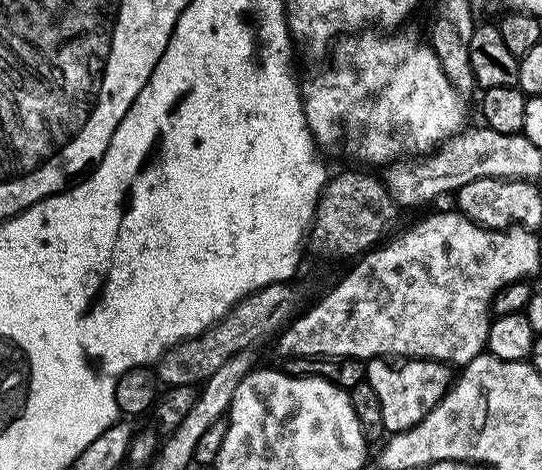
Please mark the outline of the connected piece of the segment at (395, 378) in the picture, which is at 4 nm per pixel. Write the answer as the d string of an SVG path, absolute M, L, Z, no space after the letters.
M373 358L366 363L367 376L365 381L377 392L377 400L381 400L381 420L384 431L400 434L416 426L432 410L453 385L452 367L424 358L408 358L400 361L399 367L390 361Z

